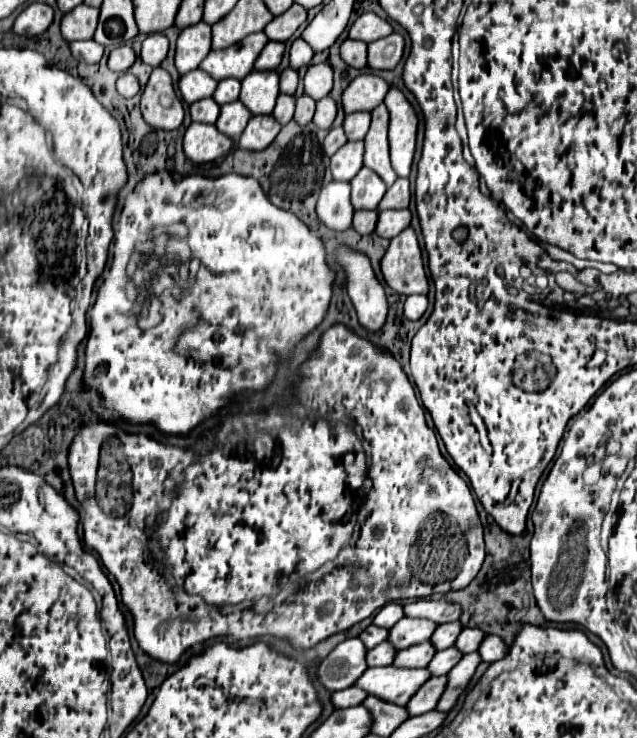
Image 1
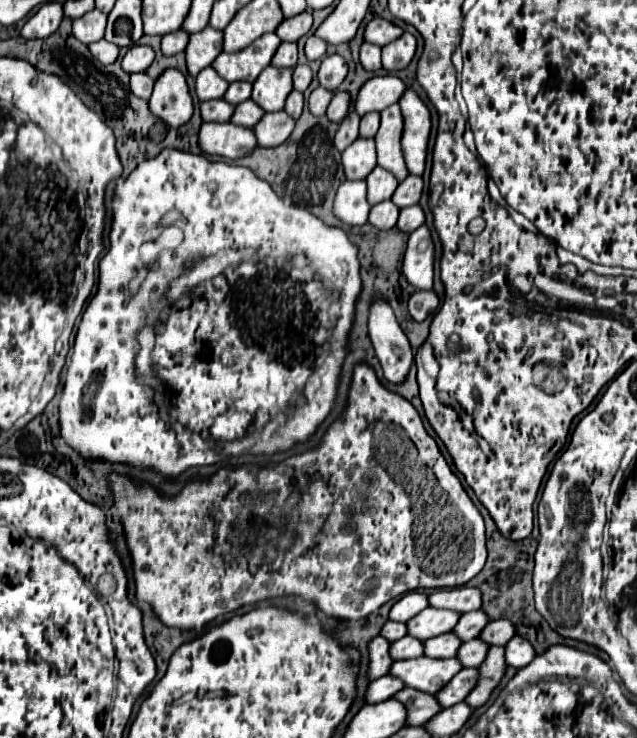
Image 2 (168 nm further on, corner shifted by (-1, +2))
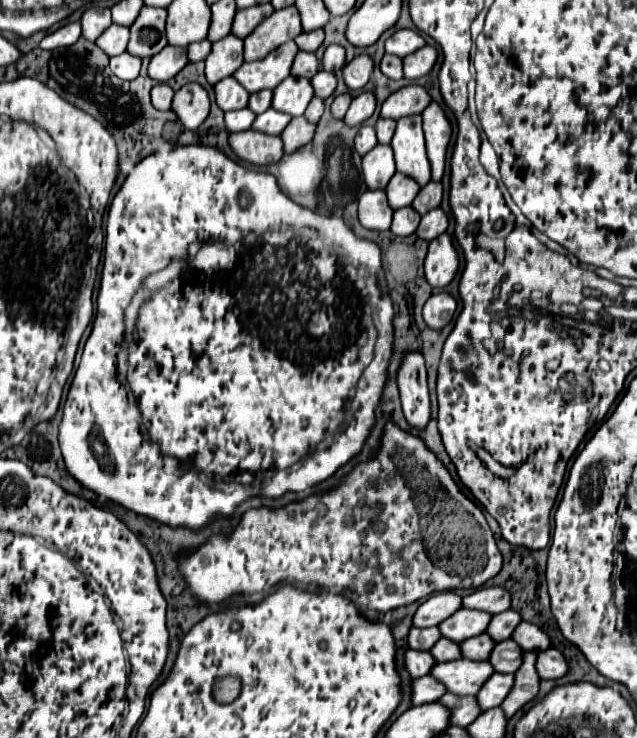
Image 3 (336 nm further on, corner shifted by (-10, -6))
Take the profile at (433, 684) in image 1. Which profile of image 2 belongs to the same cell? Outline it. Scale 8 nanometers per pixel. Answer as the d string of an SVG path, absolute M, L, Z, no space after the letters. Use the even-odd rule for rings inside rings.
M461 669L457 673L457 677L453 681L449 681L449 685L445 685L443 691L439 691L435 697L439 699L439 703L443 707L457 705L459 701L463 701L467 697L467 693L471 693L471 689L475 689L477 679L479 679L477 669Z

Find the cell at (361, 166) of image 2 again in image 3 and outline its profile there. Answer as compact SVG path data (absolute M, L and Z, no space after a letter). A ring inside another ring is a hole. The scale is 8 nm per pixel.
M376 145L362 157L362 173L368 189L384 189L396 173L390 145Z

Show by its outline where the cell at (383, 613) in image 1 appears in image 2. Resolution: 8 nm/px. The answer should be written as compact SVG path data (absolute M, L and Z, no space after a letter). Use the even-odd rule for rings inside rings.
M407 593L405 597L401 597L391 613L389 613L389 619L391 621L409 621L411 617L415 617L417 613L421 613L423 609L427 609L427 595L425 593Z

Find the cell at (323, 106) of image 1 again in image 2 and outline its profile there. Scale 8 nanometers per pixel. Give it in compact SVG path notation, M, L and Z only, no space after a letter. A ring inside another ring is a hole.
M337 91L327 107L327 117L335 123L341 123L347 117L349 105L351 105L351 95L347 91Z

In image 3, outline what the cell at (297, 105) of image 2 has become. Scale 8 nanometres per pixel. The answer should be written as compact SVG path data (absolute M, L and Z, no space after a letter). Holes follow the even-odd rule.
M314 97L314 99L310 101L310 105L308 105L304 117L308 117L310 123L316 123L316 121L322 117L322 113L324 113L324 101L318 99L318 97Z

